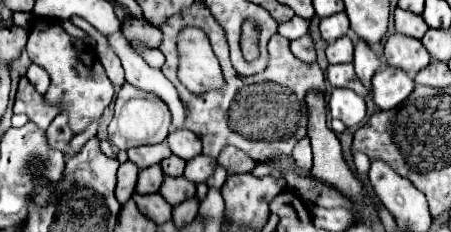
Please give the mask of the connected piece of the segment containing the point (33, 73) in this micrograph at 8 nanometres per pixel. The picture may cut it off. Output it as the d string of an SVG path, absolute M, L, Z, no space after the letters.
M32 63L32 65L28 67L26 77L28 77L28 81L36 87L38 93L46 93L46 89L48 89L48 85L50 85L50 75L46 73L46 69L40 69L40 65Z

